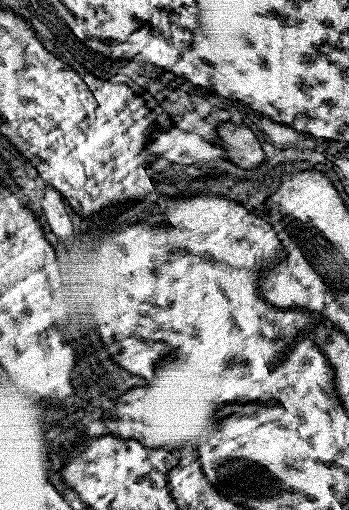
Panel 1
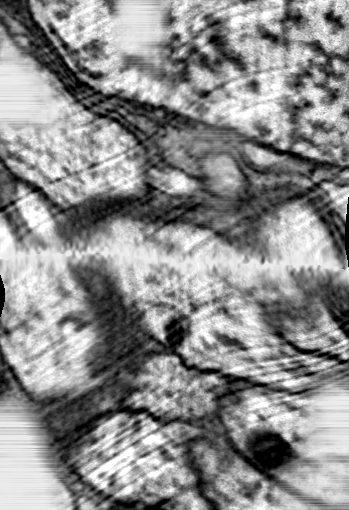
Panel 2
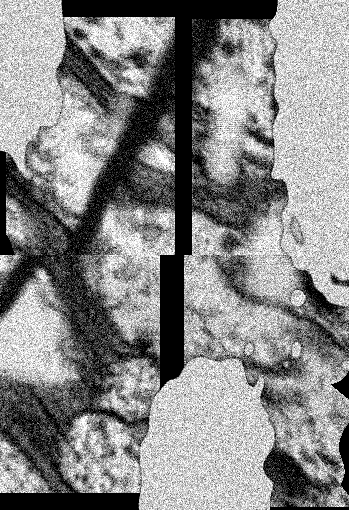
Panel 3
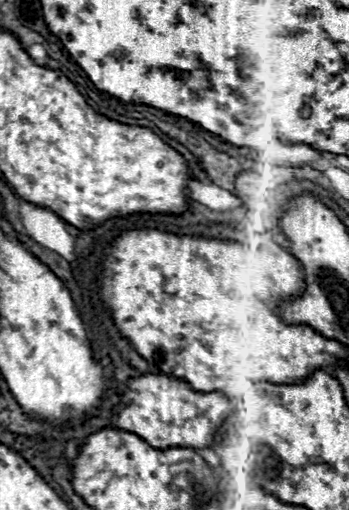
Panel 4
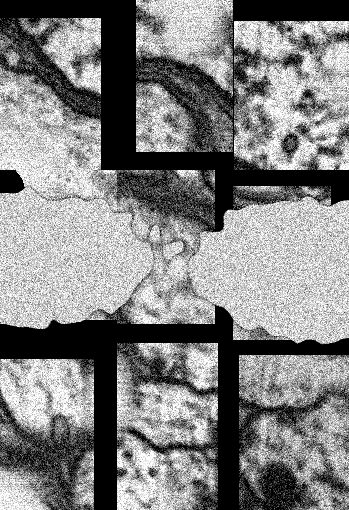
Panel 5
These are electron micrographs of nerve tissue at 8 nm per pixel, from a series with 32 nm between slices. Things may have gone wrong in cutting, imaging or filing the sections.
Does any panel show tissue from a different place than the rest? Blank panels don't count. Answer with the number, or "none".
none

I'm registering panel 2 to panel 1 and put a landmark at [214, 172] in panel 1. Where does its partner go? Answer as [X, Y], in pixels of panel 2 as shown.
[189, 201]

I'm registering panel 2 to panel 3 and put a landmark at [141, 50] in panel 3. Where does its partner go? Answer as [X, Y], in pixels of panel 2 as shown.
[97, 42]

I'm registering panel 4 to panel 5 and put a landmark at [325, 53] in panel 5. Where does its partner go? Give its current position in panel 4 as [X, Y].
[333, 24]

